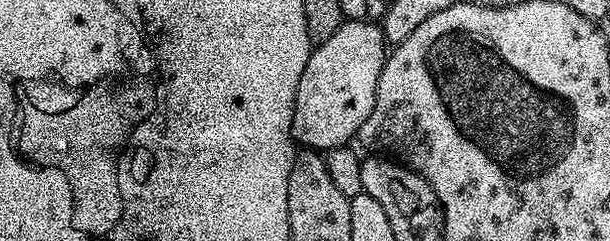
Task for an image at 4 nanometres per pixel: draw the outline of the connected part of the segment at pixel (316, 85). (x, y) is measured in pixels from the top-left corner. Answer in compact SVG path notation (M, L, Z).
M344 20L329 36L329 40L318 43L312 49L309 60L305 64L305 72L301 72L301 84L297 84L297 100L293 108L293 124L291 136L300 147L311 152L326 152L345 146L358 135L359 130L369 120L369 112L373 112L373 104L377 100L377 84L381 80L383 65L387 62L389 43L383 31L373 22L352 22Z

